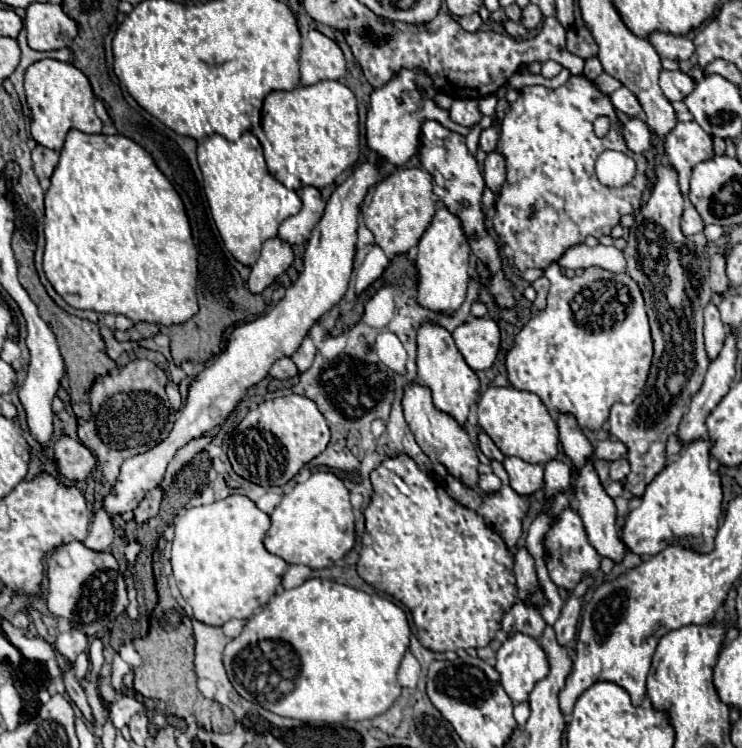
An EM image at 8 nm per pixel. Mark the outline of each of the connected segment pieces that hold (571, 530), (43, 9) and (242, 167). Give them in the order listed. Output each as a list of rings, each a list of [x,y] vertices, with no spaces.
[[[566,509],[558,521],[552,525],[552,529],[548,529],[546,533],[546,549],[548,549],[548,557],[546,557],[546,567],[550,573],[550,579],[554,581],[554,585],[558,585],[558,589],[574,589],[584,577],[594,577],[596,571],[600,569],[600,561],[602,557],[596,553],[596,549],[588,543],[586,537],[586,529],[582,525],[580,515],[574,509]]]
[[[30,3],[24,27],[28,31],[28,45],[34,51],[68,47],[78,33],[76,23],[54,3]]]
[[[250,131],[236,143],[220,135],[206,137],[198,147],[198,165],[204,175],[204,193],[226,249],[236,261],[252,267],[262,243],[276,237],[280,223],[302,209],[300,197],[268,173],[262,147]]]

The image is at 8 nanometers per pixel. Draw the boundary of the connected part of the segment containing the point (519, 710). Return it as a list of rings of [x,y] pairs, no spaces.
[[[528,703],[514,705],[514,719],[516,719],[516,723],[518,723],[518,727],[516,727],[516,729],[522,729],[522,727],[524,727],[524,723],[526,723],[526,719],[528,719],[528,715],[530,715]]]

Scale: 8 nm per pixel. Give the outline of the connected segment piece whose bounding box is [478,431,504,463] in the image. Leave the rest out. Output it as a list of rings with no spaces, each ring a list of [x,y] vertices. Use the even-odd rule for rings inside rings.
[[[482,431],[480,435],[478,435],[478,439],[480,439],[480,449],[482,449],[482,453],[488,457],[488,459],[496,459],[496,461],[504,461],[504,455],[500,453],[500,449],[494,445],[494,441]]]

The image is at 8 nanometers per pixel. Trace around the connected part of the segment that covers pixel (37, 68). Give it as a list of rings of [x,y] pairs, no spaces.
[[[56,59],[36,61],[26,69],[24,75],[26,101],[32,113],[32,139],[52,151],[60,151],[68,131],[78,129],[82,133],[100,133],[102,121],[94,113],[94,93],[86,75],[72,63],[62,63]]]

